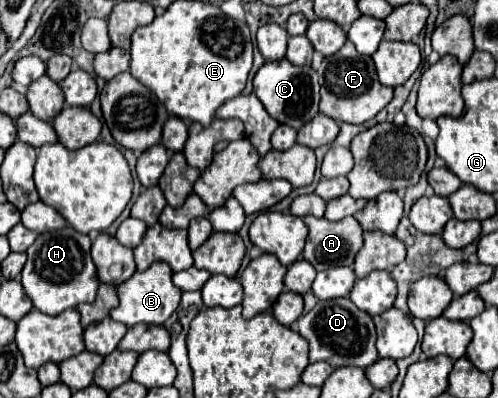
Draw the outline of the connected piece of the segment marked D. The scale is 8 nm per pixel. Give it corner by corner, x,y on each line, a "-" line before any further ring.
348,297
318,301
308,315
298,319
298,327
300,335
304,335
304,339
310,343
310,363
326,361
336,369
342,365
368,367
378,359
374,321
370,315
366,315
366,311
354,307

